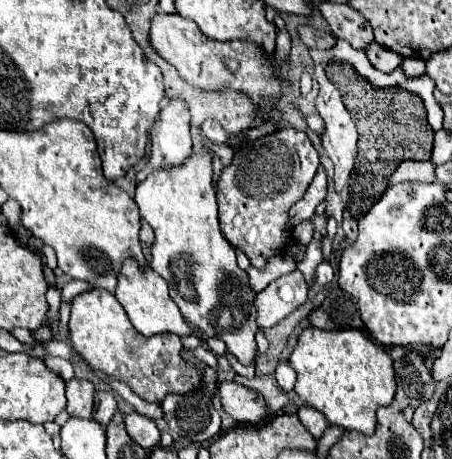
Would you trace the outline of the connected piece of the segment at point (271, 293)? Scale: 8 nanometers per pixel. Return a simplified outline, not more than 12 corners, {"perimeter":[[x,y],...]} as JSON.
{"perimeter":[[300,270],[270,282],[254,300],[258,326],[276,326],[308,296]]}

